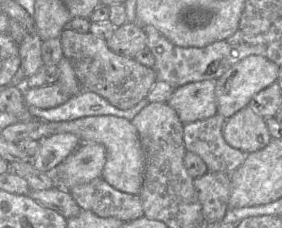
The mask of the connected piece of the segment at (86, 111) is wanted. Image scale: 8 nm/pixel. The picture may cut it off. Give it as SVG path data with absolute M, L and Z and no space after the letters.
M82 90L79 94L71 96L62 105L48 109L28 107L28 112L34 119L53 122L71 121L82 117L100 115L113 115L131 121L149 103L148 98L145 97L135 106L121 110L100 95L88 90Z

